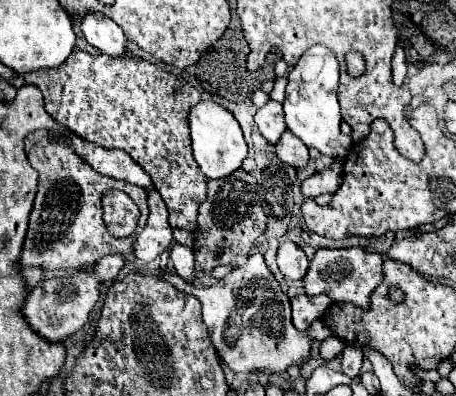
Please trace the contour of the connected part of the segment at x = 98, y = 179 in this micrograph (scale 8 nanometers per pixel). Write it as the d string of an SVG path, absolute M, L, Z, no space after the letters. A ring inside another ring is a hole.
M47 136L39 140L27 152L29 164L39 172L39 192L35 196L35 206L29 220L29 230L25 238L25 246L21 252L21 266L23 268L43 268L43 270L69 270L75 272L81 266L91 266L103 256L109 254L125 254L125 260L131 262L135 256L129 256L133 250L133 242L137 240L139 232L145 228L147 222L147 190L123 180L115 180L93 172L83 160L69 148L65 140L57 136ZM109 188L119 188L121 192L129 194L131 200L137 204L141 216L133 236L115 238L109 236L103 216L101 216L101 196Z

